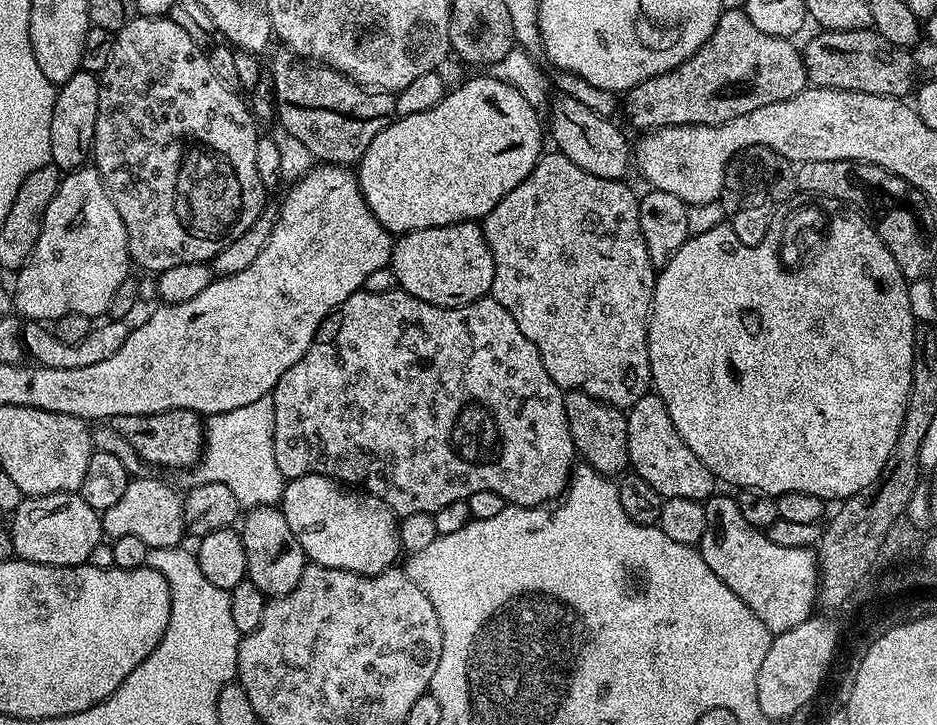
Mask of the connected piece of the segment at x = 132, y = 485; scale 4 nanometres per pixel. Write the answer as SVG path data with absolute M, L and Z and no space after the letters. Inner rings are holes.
M149 478L129 479L126 494L114 502L100 517L104 536L117 540L127 536L137 536L149 548L174 548L186 536L184 527L184 502L181 493L176 493L168 484Z

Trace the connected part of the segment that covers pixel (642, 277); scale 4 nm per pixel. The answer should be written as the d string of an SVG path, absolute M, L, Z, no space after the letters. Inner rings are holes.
M549 151L541 155L540 160L530 170L530 174L490 214L484 217L482 227L484 237L494 258L494 282L492 283L491 299L498 301L506 310L510 310L510 318L518 322L518 330L534 342L538 354L542 358L542 366L546 366L546 374L554 378L556 385L565 390L579 390L594 398L613 404L616 408L627 410L638 402L638 398L649 395L653 387L650 358L648 357L648 317L652 315L652 295L656 289L657 268L650 262L650 254L646 250L646 242L640 229L640 201L637 193L627 188L624 180L607 180L594 174L586 174L582 166L574 166L570 158L560 152Z

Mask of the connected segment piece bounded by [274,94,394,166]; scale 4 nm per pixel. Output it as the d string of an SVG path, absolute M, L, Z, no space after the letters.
M274 94L274 106L277 114L280 115L279 127L298 138L298 141L302 142L307 150L310 150L313 158L328 166L355 165L364 156L364 151L370 146L370 142L374 142L374 138L378 138L378 134L382 134L385 126L391 124L394 119L386 118L386 122L382 122L382 120L376 122L374 118L364 118L360 114L352 114L352 112L346 112L346 110L328 108L328 106L308 106L308 104L296 106L296 102L282 98L282 94Z

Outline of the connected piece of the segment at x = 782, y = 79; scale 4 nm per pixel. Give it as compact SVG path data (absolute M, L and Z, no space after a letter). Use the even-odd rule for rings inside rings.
M739 8L721 11L714 34L674 70L646 78L622 96L622 116L640 130L671 124L725 124L750 110L794 98L808 84L804 58L791 39L766 34Z

